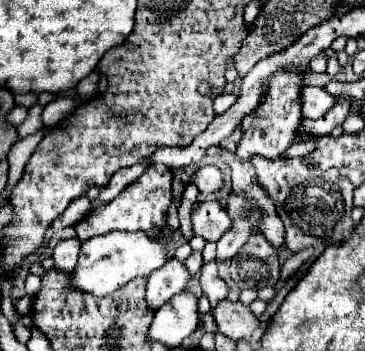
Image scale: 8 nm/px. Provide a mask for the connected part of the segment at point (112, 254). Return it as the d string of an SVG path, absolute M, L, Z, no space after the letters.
M164 225L156 239L152 239L144 231L110 231L106 235L92 237L82 243L78 265L72 273L72 285L96 297L104 297L134 277L148 277L152 271L160 269L168 261L168 245L172 241L172 235L174 231L168 225Z

